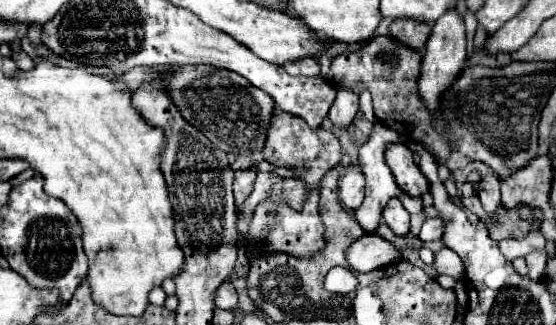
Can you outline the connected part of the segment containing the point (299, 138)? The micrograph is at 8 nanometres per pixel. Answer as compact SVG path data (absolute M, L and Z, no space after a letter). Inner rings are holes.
M275 109L273 129L269 129L269 139L267 139L267 145L263 149L263 157L277 167L289 167L305 183L317 185L319 179L329 169L339 165L341 145L331 131L327 131L323 127L313 131L311 127L305 127L305 123L301 123L301 119L293 119L293 115L285 115L283 111ZM323 161L327 161L327 163L323 163Z

